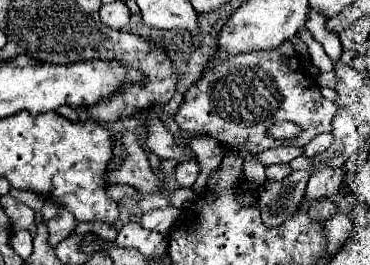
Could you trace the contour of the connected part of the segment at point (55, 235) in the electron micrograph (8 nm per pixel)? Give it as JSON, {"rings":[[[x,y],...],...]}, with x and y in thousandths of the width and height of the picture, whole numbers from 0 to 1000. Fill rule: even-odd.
{"rings":[[[168,785],[151,823],[124,838],[124,853],[130,853],[130,921],[141,936],[151,936],[178,891],[195,883],[195,868],[205,853],[205,823],[195,808],[184,808],[184,792]]]}

